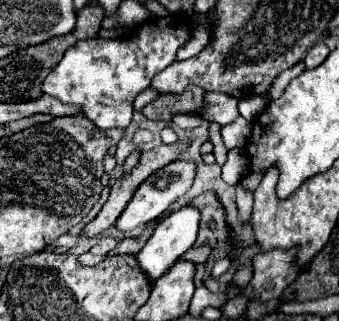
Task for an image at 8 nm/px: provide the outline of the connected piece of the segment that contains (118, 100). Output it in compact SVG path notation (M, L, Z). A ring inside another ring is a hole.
M186 16L152 18L138 26L136 34L120 40L90 38L70 46L60 64L42 82L42 92L58 98L62 104L78 106L98 128L126 128L132 120L136 94L150 86L154 74L162 72L176 60L176 50L190 38ZM180 26L180 28L178 28ZM148 68L148 76L146 76Z

